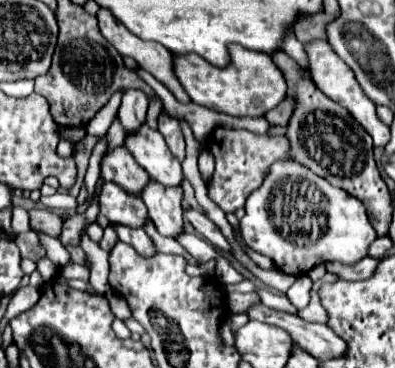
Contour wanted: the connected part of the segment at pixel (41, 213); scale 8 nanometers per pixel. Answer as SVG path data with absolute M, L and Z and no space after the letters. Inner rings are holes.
M33 208L33 210L29 210L29 216L31 216L31 230L41 230L49 236L61 234L63 220L55 212L51 212L47 208Z

